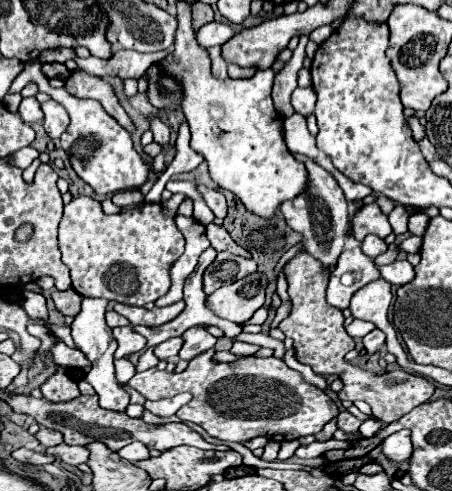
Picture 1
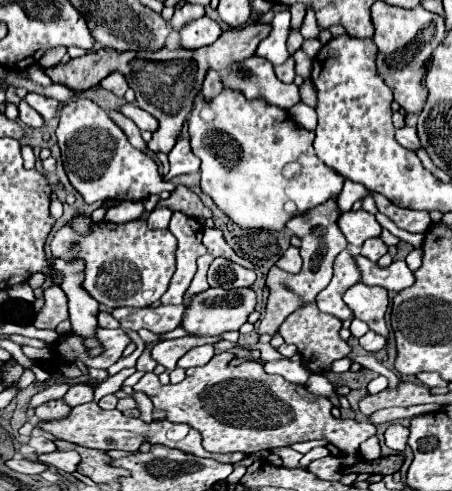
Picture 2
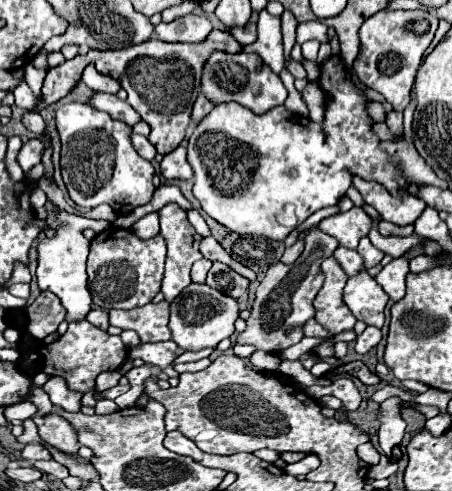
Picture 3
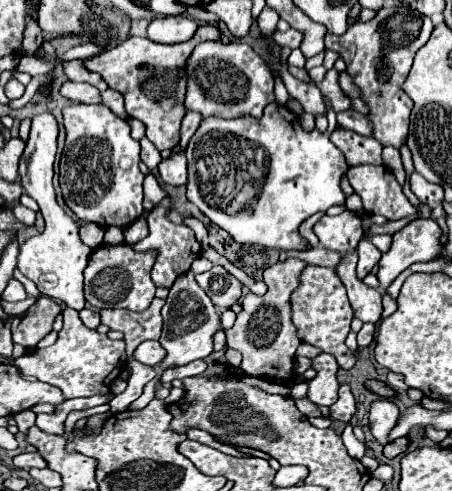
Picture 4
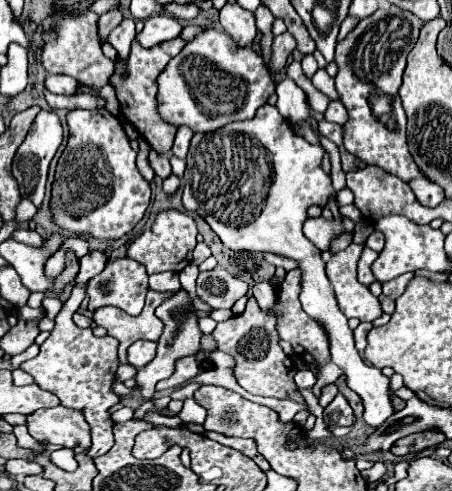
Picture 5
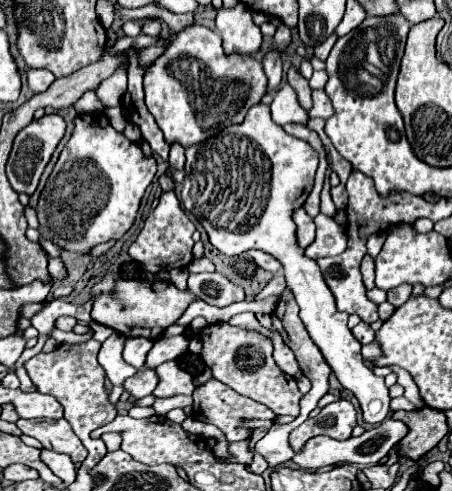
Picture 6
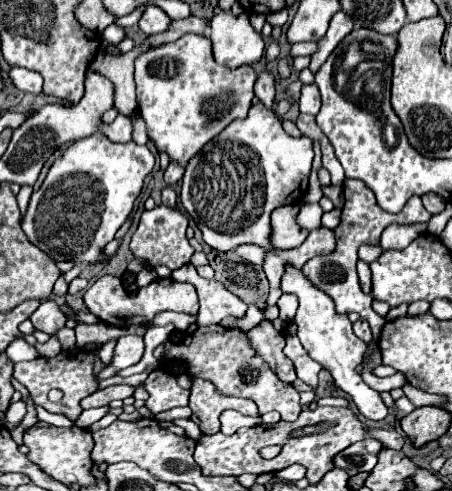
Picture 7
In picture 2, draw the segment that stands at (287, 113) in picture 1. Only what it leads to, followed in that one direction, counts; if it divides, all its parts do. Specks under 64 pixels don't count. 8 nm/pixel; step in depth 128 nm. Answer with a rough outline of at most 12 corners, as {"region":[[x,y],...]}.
{"region":[[292,56],[274,68],[284,83],[293,83],[295,61]]}

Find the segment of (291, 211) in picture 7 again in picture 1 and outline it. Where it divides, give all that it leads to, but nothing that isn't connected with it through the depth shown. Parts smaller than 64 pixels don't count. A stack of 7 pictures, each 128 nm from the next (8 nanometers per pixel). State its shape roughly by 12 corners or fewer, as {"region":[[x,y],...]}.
{"region":[[368,204],[352,218],[354,238],[392,234],[388,216]]}

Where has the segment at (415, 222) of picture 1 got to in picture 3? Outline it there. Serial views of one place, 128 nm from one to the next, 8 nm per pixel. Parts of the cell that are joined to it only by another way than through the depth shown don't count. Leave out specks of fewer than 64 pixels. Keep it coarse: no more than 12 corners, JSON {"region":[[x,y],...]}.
{"region":[[354,176],[354,188],[386,222],[414,224],[424,202],[396,200],[380,184]]}

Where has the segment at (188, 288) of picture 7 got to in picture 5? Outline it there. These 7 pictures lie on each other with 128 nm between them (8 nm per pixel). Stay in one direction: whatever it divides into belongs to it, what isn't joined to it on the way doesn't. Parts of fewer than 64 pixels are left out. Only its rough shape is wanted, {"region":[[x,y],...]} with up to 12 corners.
{"region":[[150,290],[140,316],[114,306],[92,318],[120,342],[120,362],[136,340],[158,340],[162,320],[154,310],[170,294]]}

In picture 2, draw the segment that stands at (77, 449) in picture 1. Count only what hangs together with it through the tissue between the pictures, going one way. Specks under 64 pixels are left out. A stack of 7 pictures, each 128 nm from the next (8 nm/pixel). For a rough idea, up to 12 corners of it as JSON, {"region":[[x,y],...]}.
{"region":[[78,452],[40,454],[50,468],[74,472],[80,464]]}

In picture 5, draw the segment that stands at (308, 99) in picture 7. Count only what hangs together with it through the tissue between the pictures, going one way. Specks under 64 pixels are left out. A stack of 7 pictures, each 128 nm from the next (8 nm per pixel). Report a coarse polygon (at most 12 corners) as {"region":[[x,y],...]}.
{"region":[[330,102],[324,116],[328,122],[346,124],[348,112],[342,102]]}

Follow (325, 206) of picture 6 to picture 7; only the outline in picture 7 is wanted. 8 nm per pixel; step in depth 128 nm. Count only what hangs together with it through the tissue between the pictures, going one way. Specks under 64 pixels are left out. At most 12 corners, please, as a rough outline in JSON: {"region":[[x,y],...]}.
{"region":[[300,202],[298,222],[314,230],[324,210],[320,204]]}

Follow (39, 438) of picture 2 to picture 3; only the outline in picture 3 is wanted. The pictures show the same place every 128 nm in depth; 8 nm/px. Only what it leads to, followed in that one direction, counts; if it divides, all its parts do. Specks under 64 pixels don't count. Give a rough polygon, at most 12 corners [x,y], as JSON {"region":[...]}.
{"region":[[26,444],[22,458],[48,460],[48,448],[42,444]]}

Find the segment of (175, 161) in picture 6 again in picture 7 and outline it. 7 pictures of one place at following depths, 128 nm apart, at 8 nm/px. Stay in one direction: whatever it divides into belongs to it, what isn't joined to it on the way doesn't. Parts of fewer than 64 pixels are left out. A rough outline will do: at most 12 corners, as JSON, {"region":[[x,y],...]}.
{"region":[[170,162],[164,172],[164,180],[172,186],[182,178],[184,168]]}

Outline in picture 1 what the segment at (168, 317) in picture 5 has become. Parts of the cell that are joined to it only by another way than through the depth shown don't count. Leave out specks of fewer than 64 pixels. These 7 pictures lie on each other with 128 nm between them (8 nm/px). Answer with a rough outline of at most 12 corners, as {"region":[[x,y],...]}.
{"region":[[252,272],[208,298],[220,318],[242,324],[264,304],[268,276]]}

